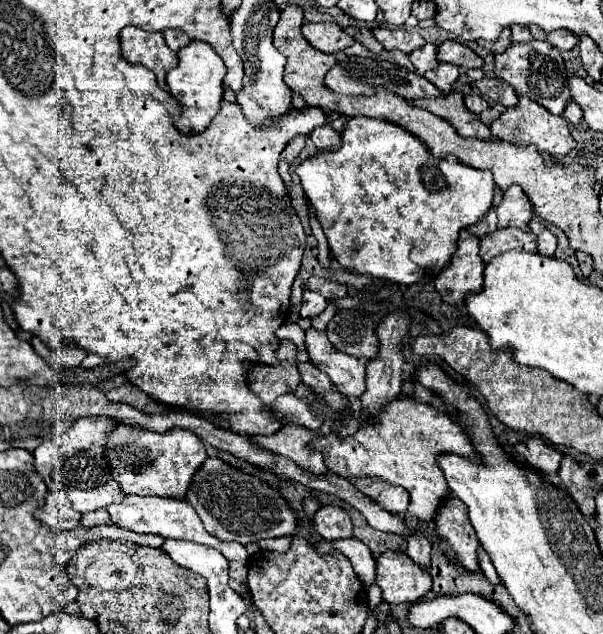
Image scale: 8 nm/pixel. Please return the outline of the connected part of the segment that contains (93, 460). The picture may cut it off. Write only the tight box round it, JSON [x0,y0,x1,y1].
[35,417,129,513]

